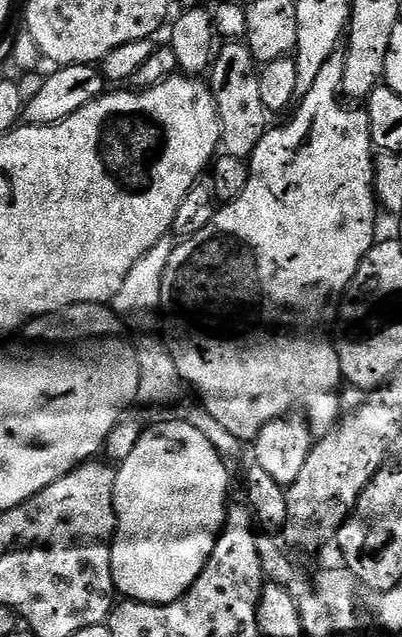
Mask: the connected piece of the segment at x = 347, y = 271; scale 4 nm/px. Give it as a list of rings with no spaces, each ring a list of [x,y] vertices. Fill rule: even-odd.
[[[335,54],[327,58],[327,62],[323,62],[323,70],[319,70],[319,78],[315,78],[311,90],[307,90],[307,94],[300,97],[296,105],[297,113],[282,128],[270,127],[255,146],[253,155],[248,157],[249,177],[243,191],[228,202],[222,203],[206,224],[192,229],[178,244],[174,243],[169,249],[167,270],[163,270],[159,312],[163,317],[163,328],[165,324],[163,339],[169,345],[171,358],[175,358],[175,370],[179,370],[182,381],[188,387],[190,384],[197,391],[197,396],[201,399],[198,400],[200,407],[205,408],[207,414],[215,418],[215,422],[220,422],[230,434],[235,434],[235,438],[239,438],[242,442],[256,440],[263,426],[267,426],[267,422],[279,420],[282,416],[290,415],[294,410],[303,413],[309,422],[310,431],[317,438],[329,435],[337,427],[337,422],[343,415],[340,406],[343,377],[335,340],[331,335],[331,321],[335,316],[335,305],[344,297],[345,289],[352,282],[355,270],[360,266],[369,247],[375,243],[375,237],[378,235],[376,234],[377,212],[379,213],[377,193],[373,187],[375,149],[371,138],[369,113],[357,106],[344,108],[341,105],[342,97],[339,93],[343,82],[344,61],[344,55]]]

